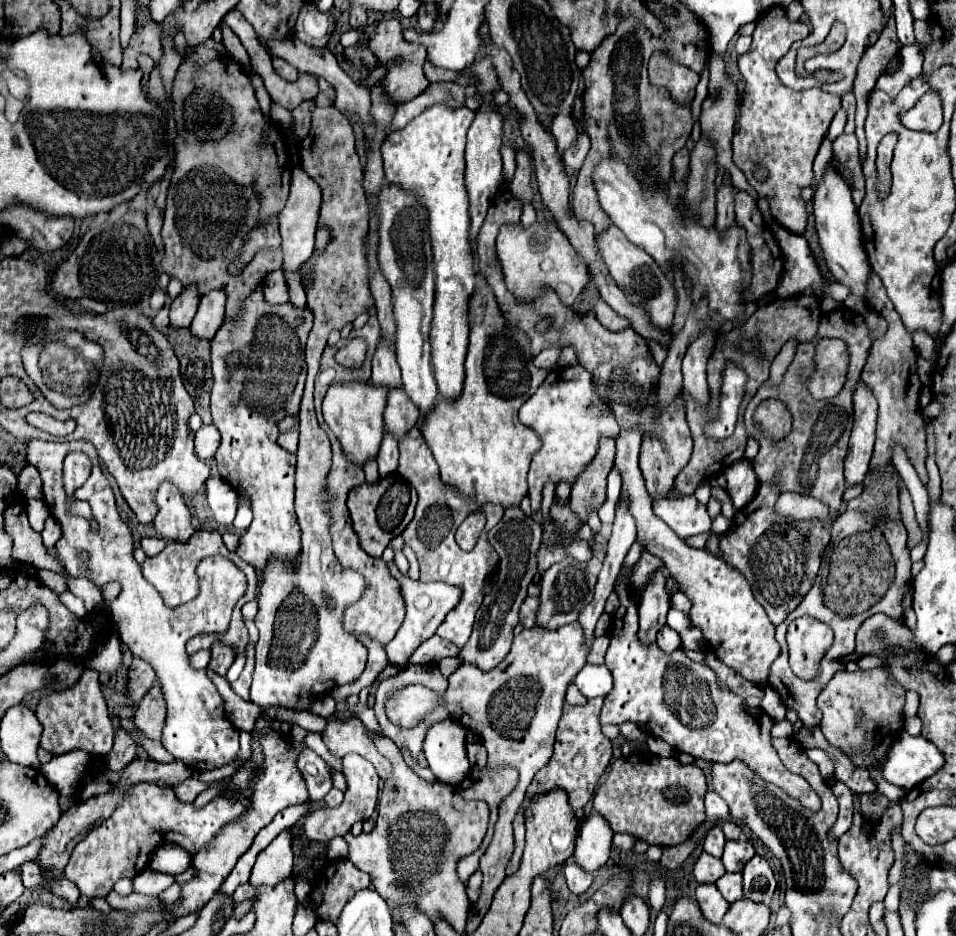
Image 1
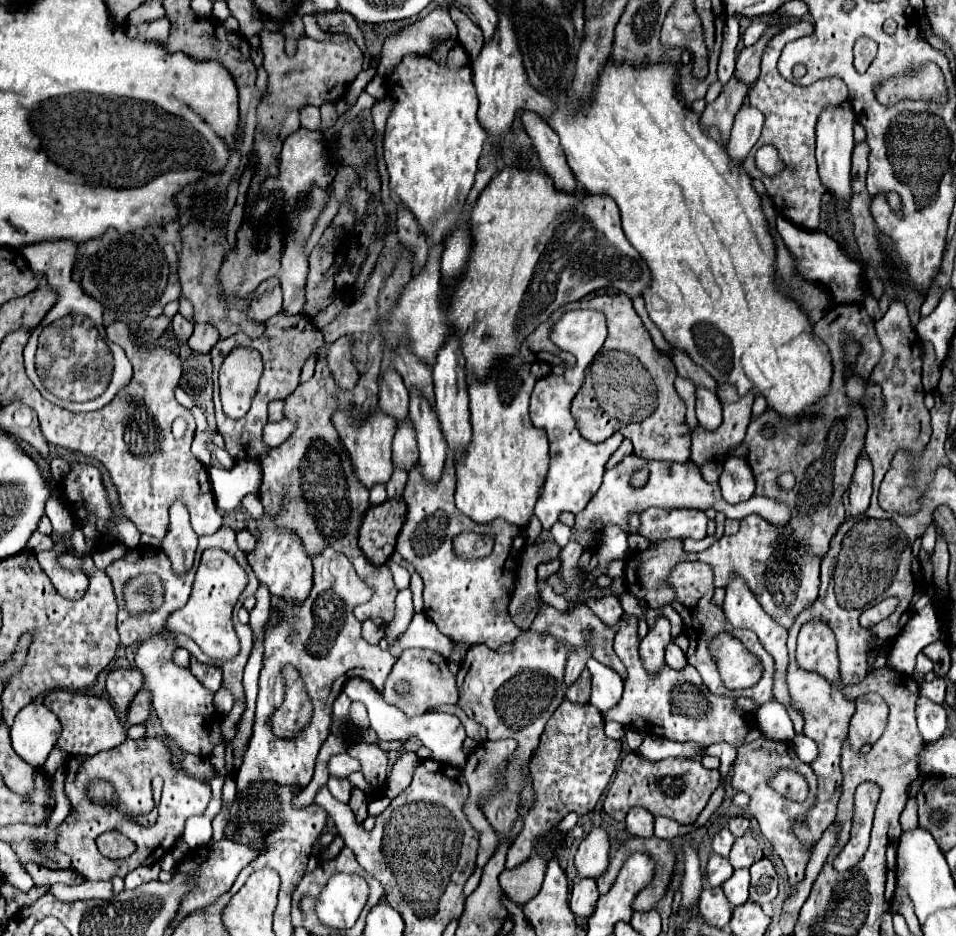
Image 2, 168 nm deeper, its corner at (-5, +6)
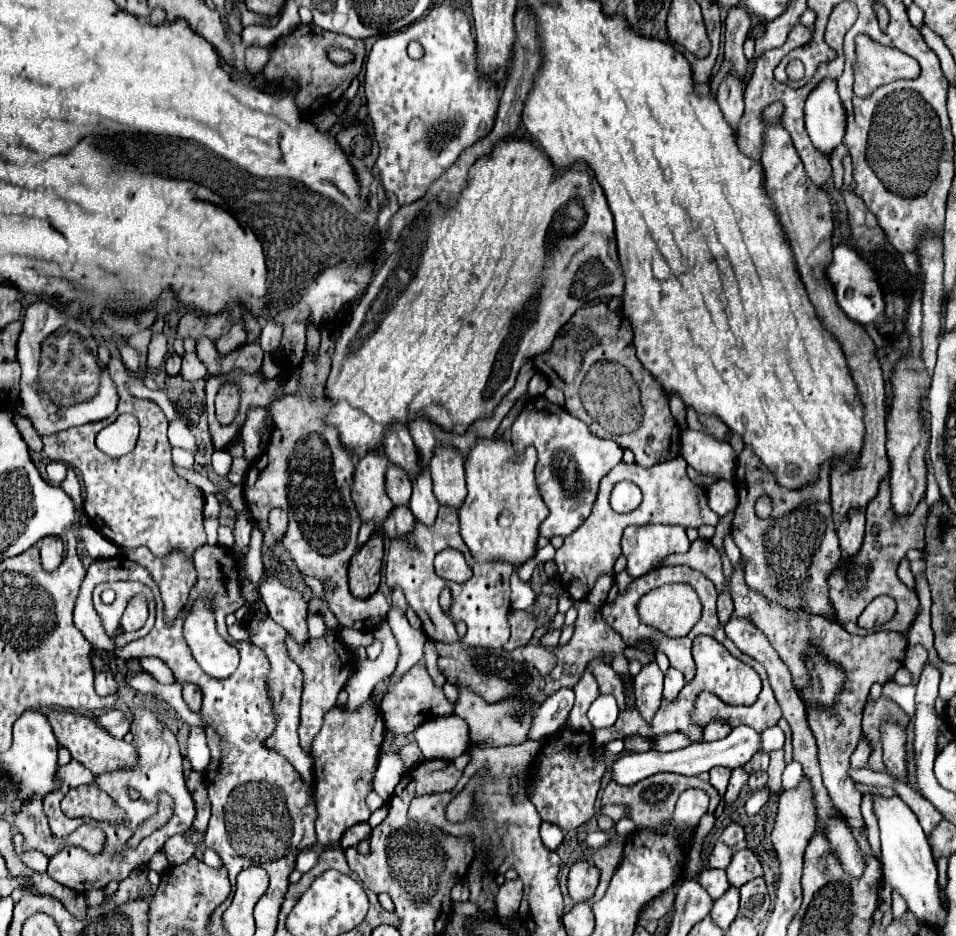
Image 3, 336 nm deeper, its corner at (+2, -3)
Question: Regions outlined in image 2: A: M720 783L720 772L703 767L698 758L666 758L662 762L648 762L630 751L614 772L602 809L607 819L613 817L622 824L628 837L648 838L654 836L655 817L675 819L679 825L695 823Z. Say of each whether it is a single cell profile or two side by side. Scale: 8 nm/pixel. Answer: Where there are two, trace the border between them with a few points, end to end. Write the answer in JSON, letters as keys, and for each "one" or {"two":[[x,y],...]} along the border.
{"A":{"two":[[654,817],[642,806],[633,806],[626,813],[622,823]]}}

